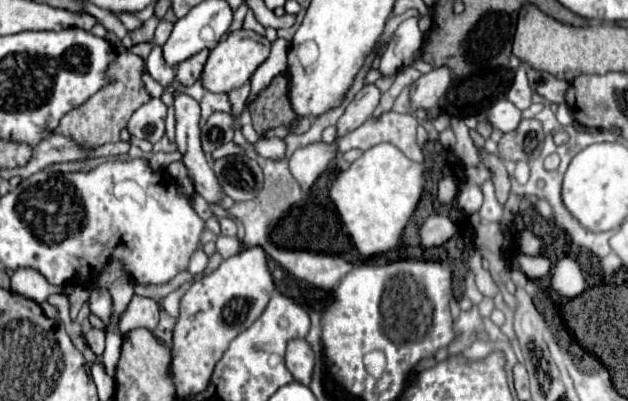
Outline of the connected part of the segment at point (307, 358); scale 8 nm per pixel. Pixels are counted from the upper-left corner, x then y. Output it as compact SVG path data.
M303 339L289 341L287 353L285 353L285 365L295 381L309 385L311 375L313 375L313 365L315 365L313 349L309 347L309 343Z

